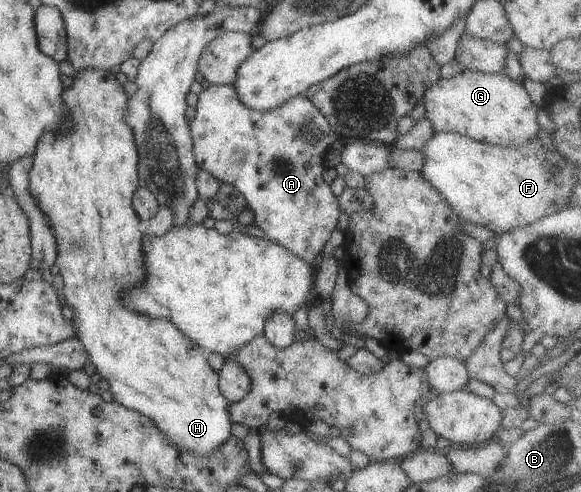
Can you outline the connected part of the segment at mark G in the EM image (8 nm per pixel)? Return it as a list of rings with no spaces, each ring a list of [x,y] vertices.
[[[463,70],[450,78],[442,78],[424,91],[422,99],[425,106],[425,118],[432,123],[434,132],[457,133],[471,137],[476,141],[502,147],[518,147],[526,141],[532,141],[540,131],[538,107],[534,105],[523,83],[503,73],[484,73]]]

